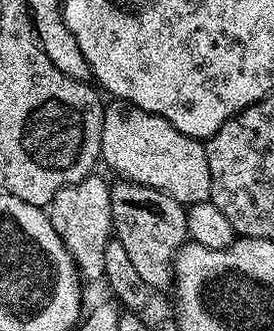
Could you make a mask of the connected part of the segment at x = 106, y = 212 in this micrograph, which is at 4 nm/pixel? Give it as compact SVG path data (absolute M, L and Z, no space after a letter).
M89 176L78 184L62 188L58 196L54 196L52 205L46 213L54 224L54 232L66 244L68 254L72 258L75 269L84 278L104 278L106 246L113 237L112 228L112 187L106 181Z

